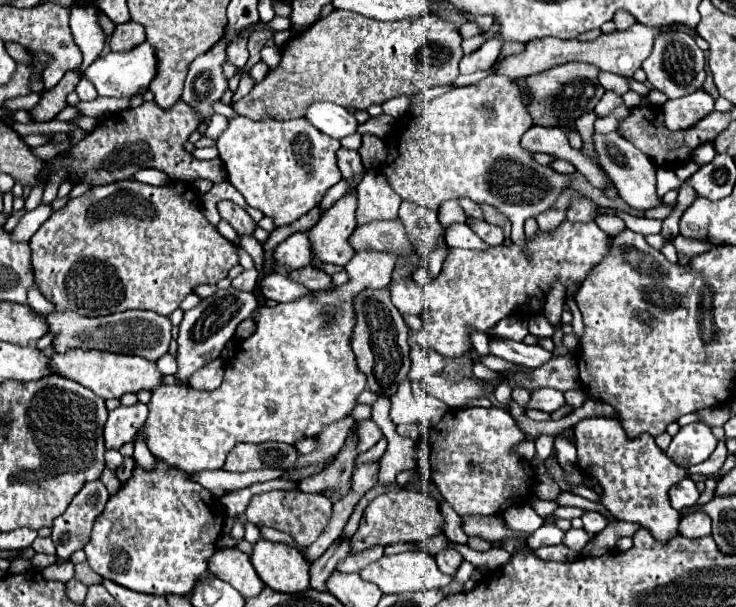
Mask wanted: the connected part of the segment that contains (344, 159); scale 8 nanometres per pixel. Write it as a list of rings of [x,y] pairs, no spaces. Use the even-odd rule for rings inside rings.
[[[341,147],[337,151],[337,161],[339,161],[339,171],[341,171],[343,179],[353,181],[353,185],[347,189],[347,193],[353,193],[355,185],[361,181],[361,175],[365,175],[365,167],[361,163],[361,157],[357,151]]]

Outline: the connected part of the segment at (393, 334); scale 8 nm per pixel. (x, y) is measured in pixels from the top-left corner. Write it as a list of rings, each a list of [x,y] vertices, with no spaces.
[[[365,289],[359,295],[353,297],[353,309],[355,309],[355,327],[353,327],[353,339],[351,347],[357,355],[359,371],[367,377],[367,389],[373,393],[381,393],[387,399],[391,399],[397,393],[397,387],[407,379],[411,357],[409,357],[409,345],[407,335],[409,327],[403,321],[397,307],[391,303],[389,289]]]

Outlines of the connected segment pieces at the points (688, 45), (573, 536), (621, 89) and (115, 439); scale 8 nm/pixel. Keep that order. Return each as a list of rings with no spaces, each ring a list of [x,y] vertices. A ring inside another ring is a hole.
[[[665,31],[655,39],[653,53],[643,61],[641,69],[647,73],[647,81],[661,93],[665,93],[669,99],[679,99],[685,95],[691,95],[693,91],[699,91],[705,83],[705,55],[697,47],[695,39],[681,31]]]
[[[569,529],[565,533],[565,545],[573,551],[581,551],[589,539],[591,539],[591,535],[587,535],[585,529]]]
[[[601,71],[598,75],[598,81],[606,91],[614,91],[620,96],[630,90],[627,79],[619,75],[615,75],[614,73]]]
[[[127,393],[121,397],[121,403],[123,403],[121,407],[109,411],[107,423],[103,427],[105,449],[119,449],[121,445],[129,443],[137,433],[137,429],[147,419],[147,407],[143,403],[137,403],[137,395]],[[125,405],[133,405],[133,407],[125,407]]]

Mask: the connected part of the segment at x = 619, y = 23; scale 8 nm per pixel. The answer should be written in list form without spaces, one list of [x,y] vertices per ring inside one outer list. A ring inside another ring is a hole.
[[[619,10],[613,17],[613,22],[616,25],[617,30],[625,30],[636,23],[636,19],[627,11]]]

